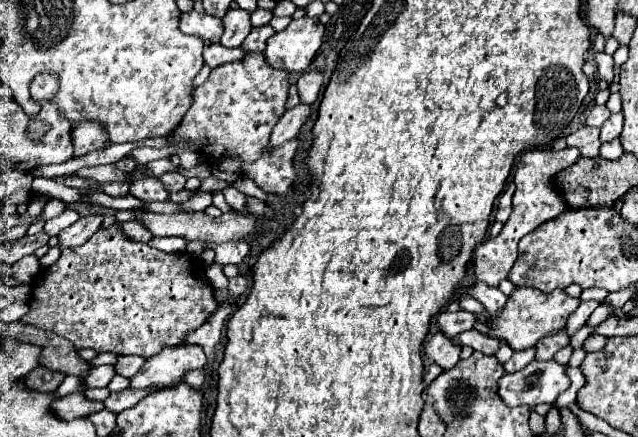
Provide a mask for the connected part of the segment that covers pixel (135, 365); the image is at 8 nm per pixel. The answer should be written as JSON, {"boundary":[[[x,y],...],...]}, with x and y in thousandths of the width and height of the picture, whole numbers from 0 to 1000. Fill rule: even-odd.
{"boundary":[[[191,812],[185,817],[185,826],[179,831],[179,849],[191,863],[207,863],[216,854],[216,844],[226,835],[223,817],[207,817],[207,812]]]}

